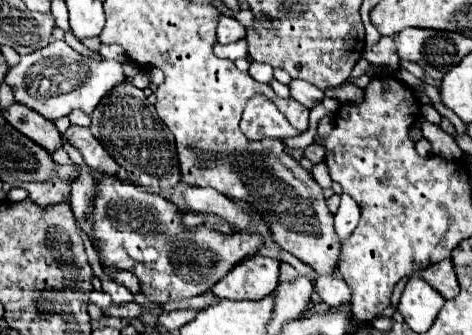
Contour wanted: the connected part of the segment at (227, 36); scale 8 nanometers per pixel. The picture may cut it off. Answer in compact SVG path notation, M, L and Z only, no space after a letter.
M221 16L219 28L217 28L217 42L233 44L233 42L239 42L243 38L245 38L245 28L237 20Z

